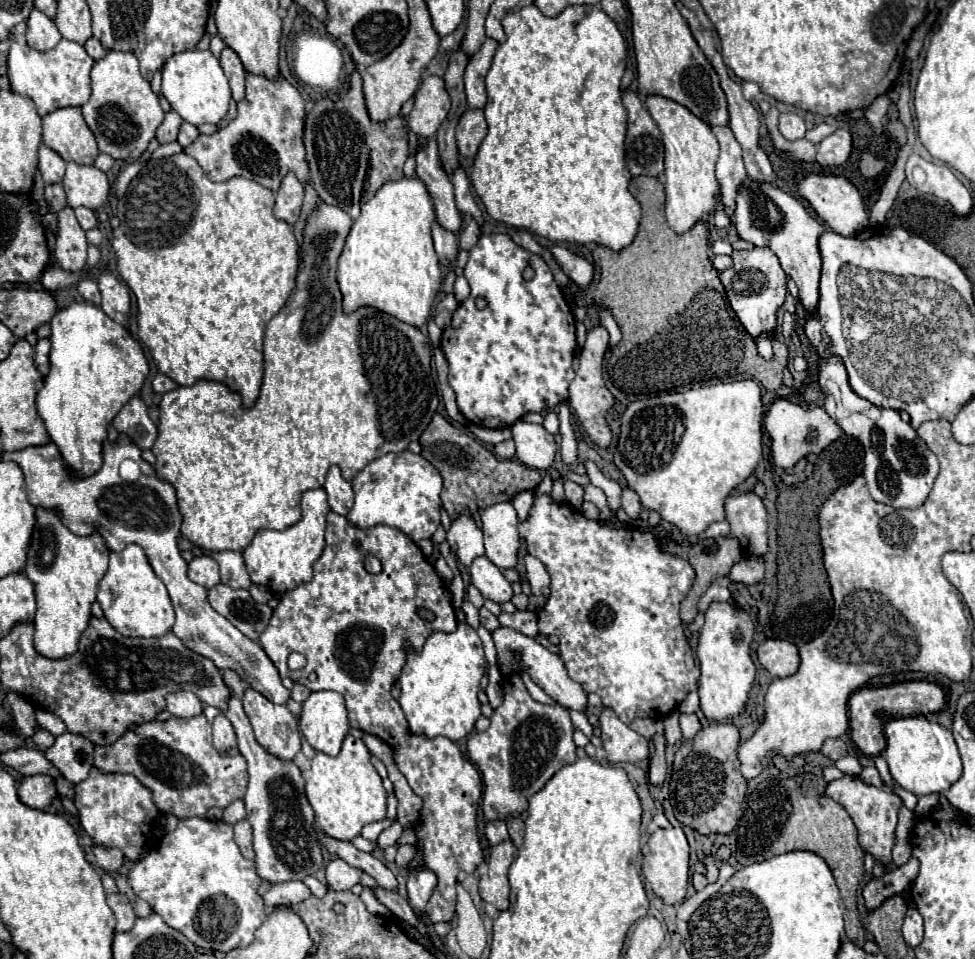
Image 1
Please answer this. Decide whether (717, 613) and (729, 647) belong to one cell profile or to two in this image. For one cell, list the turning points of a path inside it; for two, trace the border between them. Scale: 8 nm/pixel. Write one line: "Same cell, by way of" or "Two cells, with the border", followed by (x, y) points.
Same cell, by way of (721, 631)

